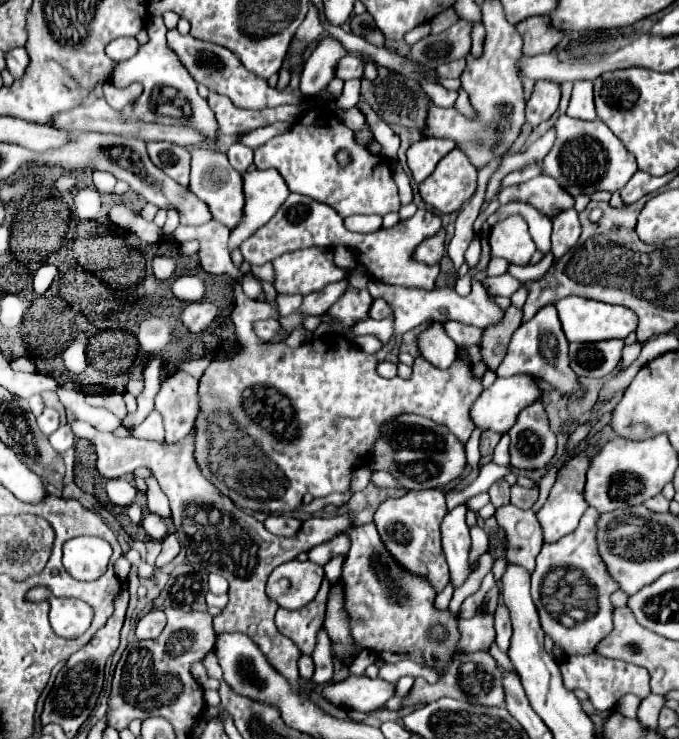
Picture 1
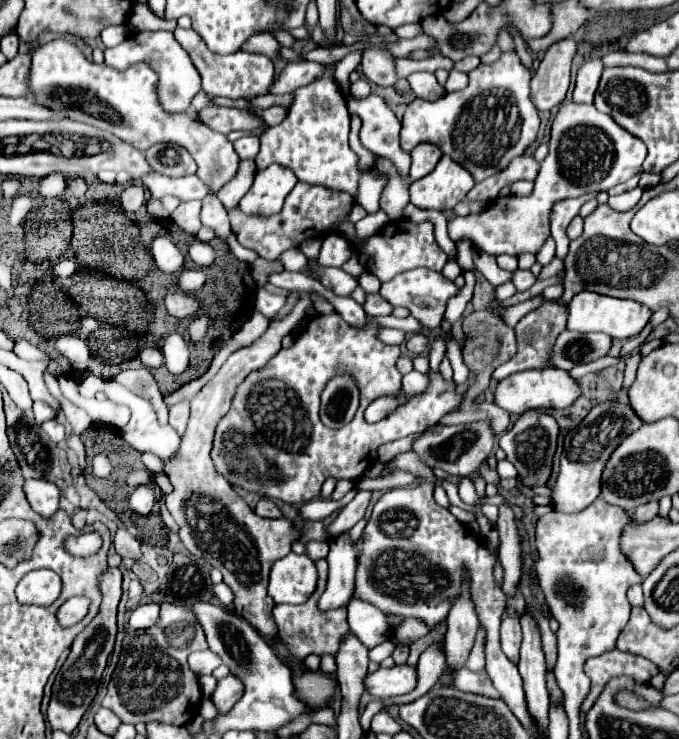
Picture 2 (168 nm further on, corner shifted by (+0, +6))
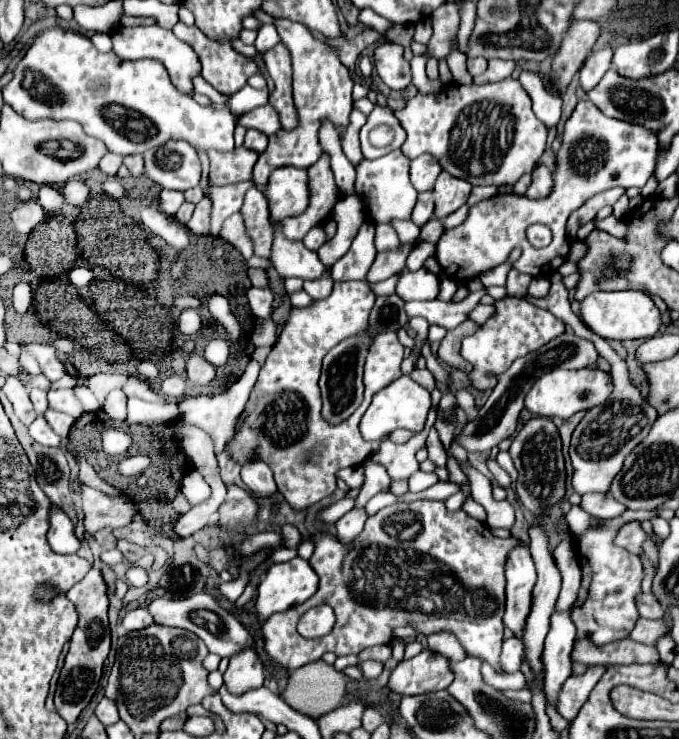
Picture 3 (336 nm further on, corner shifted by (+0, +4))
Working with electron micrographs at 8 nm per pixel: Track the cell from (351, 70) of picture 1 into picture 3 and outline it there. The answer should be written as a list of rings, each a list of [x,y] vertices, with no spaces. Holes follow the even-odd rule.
[[[383,42],[377,46],[373,54],[373,68],[391,90],[403,90],[411,82],[409,62],[403,58],[403,46],[399,44]]]

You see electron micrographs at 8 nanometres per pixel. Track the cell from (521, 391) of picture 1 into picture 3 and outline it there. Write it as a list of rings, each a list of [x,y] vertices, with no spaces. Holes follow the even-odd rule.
[[[555,368],[553,372],[547,372],[535,380],[529,394],[525,396],[525,408],[537,416],[571,418],[579,410],[591,410],[593,406],[605,402],[611,388],[613,388],[613,384],[611,384],[611,376],[607,372],[593,370],[593,368],[583,368],[583,370]]]

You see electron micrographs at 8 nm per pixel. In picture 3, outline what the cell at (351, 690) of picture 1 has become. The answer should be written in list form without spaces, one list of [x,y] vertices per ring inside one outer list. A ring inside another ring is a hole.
[[[423,650],[419,656],[397,664],[389,676],[387,688],[399,696],[427,694],[445,690],[451,680],[453,674],[449,670],[449,662],[439,654]]]

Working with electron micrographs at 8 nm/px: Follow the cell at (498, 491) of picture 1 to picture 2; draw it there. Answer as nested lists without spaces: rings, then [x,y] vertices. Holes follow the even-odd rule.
[[[501,508],[499,520],[497,520],[497,532],[499,532],[499,562],[503,566],[501,588],[507,598],[513,598],[521,582],[523,550],[521,550],[521,536],[517,530],[517,522],[511,510]]]

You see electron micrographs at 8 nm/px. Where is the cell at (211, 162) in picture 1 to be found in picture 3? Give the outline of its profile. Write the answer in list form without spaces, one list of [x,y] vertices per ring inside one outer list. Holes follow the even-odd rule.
[[[61,26],[41,32],[31,48],[25,52],[15,68],[13,80],[3,88],[3,100],[15,108],[17,114],[27,120],[53,118],[53,120],[75,120],[89,136],[95,136],[107,144],[115,154],[143,154],[149,148],[157,148],[167,140],[185,140],[197,152],[233,152],[233,128],[235,118],[227,106],[229,98],[211,88],[211,104],[199,106],[191,96],[183,96],[175,90],[159,60],[119,60],[113,52],[99,54],[89,38],[63,30]]]

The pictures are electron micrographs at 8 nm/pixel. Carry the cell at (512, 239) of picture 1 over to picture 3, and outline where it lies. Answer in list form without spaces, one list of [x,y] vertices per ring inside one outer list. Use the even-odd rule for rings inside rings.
[[[581,100],[563,126],[561,148],[555,154],[557,168],[553,170],[551,192],[545,198],[537,200],[517,194],[497,194],[471,206],[471,212],[463,224],[445,230],[445,234],[437,242],[435,258],[449,278],[471,280],[481,272],[505,262],[509,254],[519,248],[521,256],[513,264],[519,272],[541,276],[543,266],[547,264],[549,276],[563,264],[569,254],[571,242],[565,236],[567,216],[601,190],[615,186],[643,188],[647,178],[655,170],[653,160],[657,160],[657,138],[651,130],[639,124],[627,124],[623,120],[609,118],[599,112],[589,100]],[[535,222],[549,226],[553,232],[553,242],[547,248],[533,248],[525,238],[525,228]]]

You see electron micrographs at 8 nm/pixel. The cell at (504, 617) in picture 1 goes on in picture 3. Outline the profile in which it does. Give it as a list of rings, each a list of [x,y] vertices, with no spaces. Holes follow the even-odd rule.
[[[515,636],[503,640],[503,654],[501,654],[503,670],[505,672],[521,670],[521,658],[523,658],[523,642]]]

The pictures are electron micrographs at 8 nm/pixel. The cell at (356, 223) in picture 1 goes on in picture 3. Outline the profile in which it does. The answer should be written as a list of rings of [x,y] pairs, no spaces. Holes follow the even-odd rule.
[[[363,222],[349,252],[331,266],[331,278],[333,280],[365,280],[367,272],[375,260],[375,244],[373,244],[373,234],[375,234],[375,224],[373,222]]]

